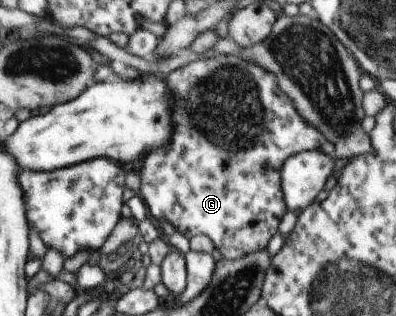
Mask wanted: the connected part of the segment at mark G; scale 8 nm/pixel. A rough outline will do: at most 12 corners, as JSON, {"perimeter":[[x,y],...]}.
{"perimeter":[[238,55],[164,79],[149,217],[224,260],[262,250],[288,156],[335,148]]}

